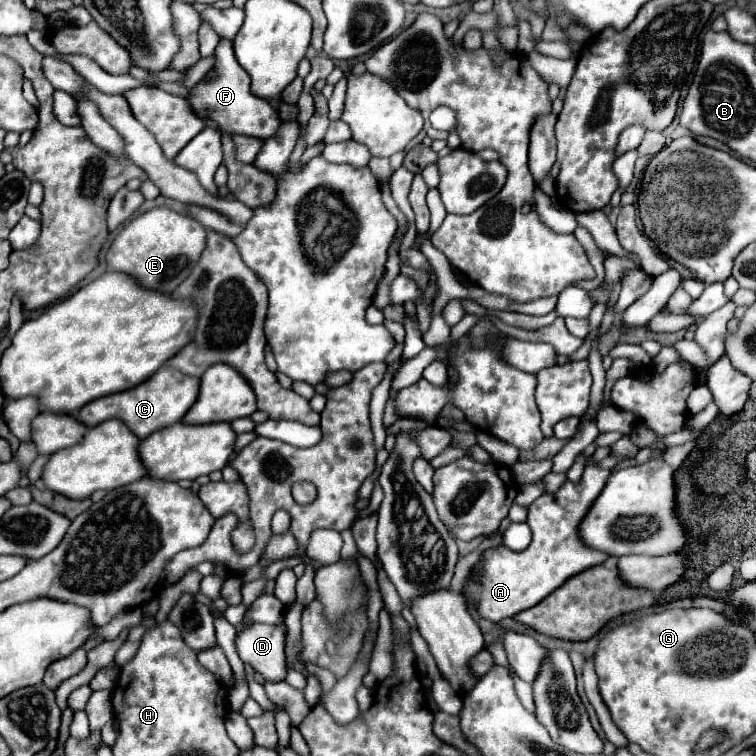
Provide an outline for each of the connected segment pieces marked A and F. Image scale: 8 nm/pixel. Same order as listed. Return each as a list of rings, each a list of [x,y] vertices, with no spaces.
[[[589,463],[585,465],[585,473],[579,483],[565,481],[559,487],[559,491],[541,495],[535,503],[531,503],[527,525],[533,531],[533,541],[525,551],[517,553],[505,545],[499,545],[481,553],[479,569],[475,569],[465,579],[463,595],[465,599],[475,603],[483,619],[499,623],[501,619],[513,617],[519,611],[537,605],[543,597],[547,597],[559,585],[563,585],[569,577],[607,559],[607,555],[597,553],[581,543],[577,527],[585,517],[589,505],[601,493],[609,473],[611,471],[603,471],[595,463]]]
[[[229,39],[219,41],[219,45],[215,49],[215,63],[213,63],[211,71],[215,73],[215,77],[201,79],[187,97],[191,109],[197,113],[197,117],[213,119],[221,133],[229,133],[229,135],[239,133],[239,135],[259,137],[259,139],[271,137],[277,131],[277,127],[281,125],[279,113],[265,99],[259,99],[251,93],[249,75],[237,63],[233,43]]]

